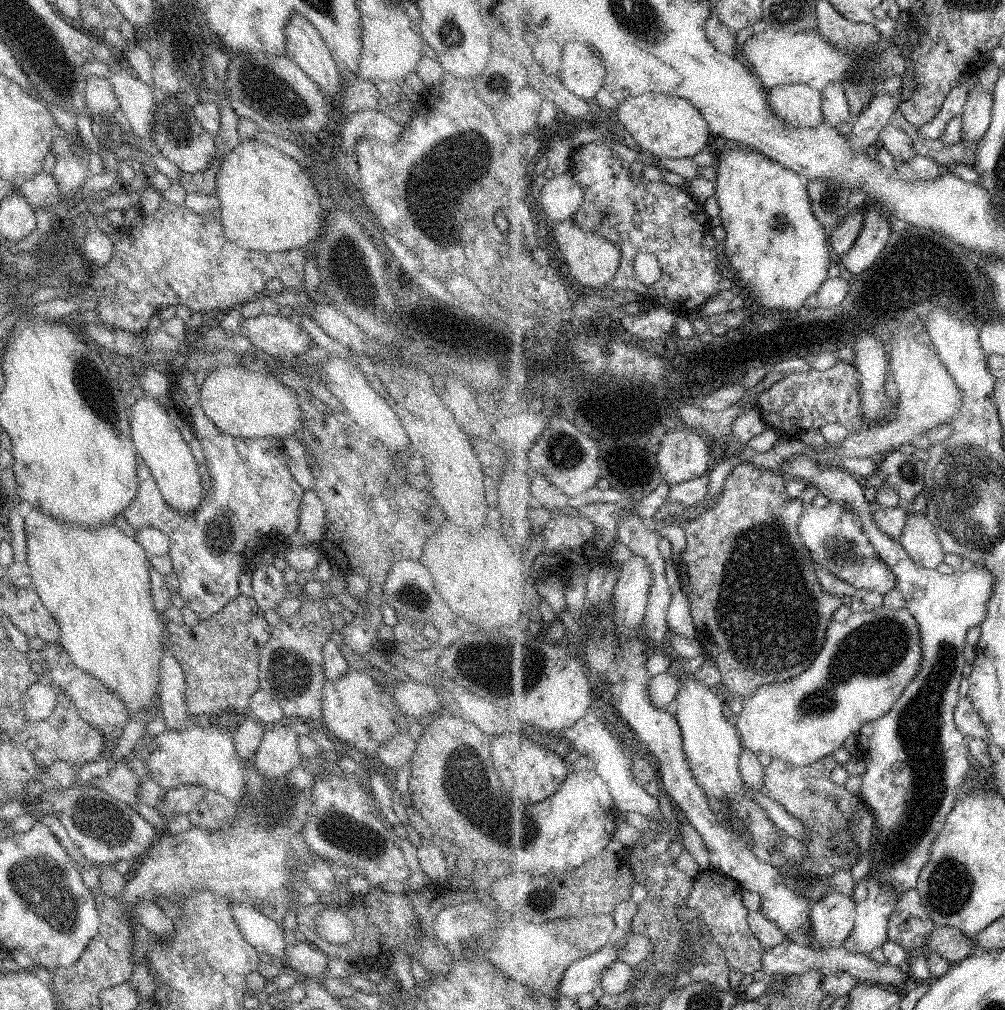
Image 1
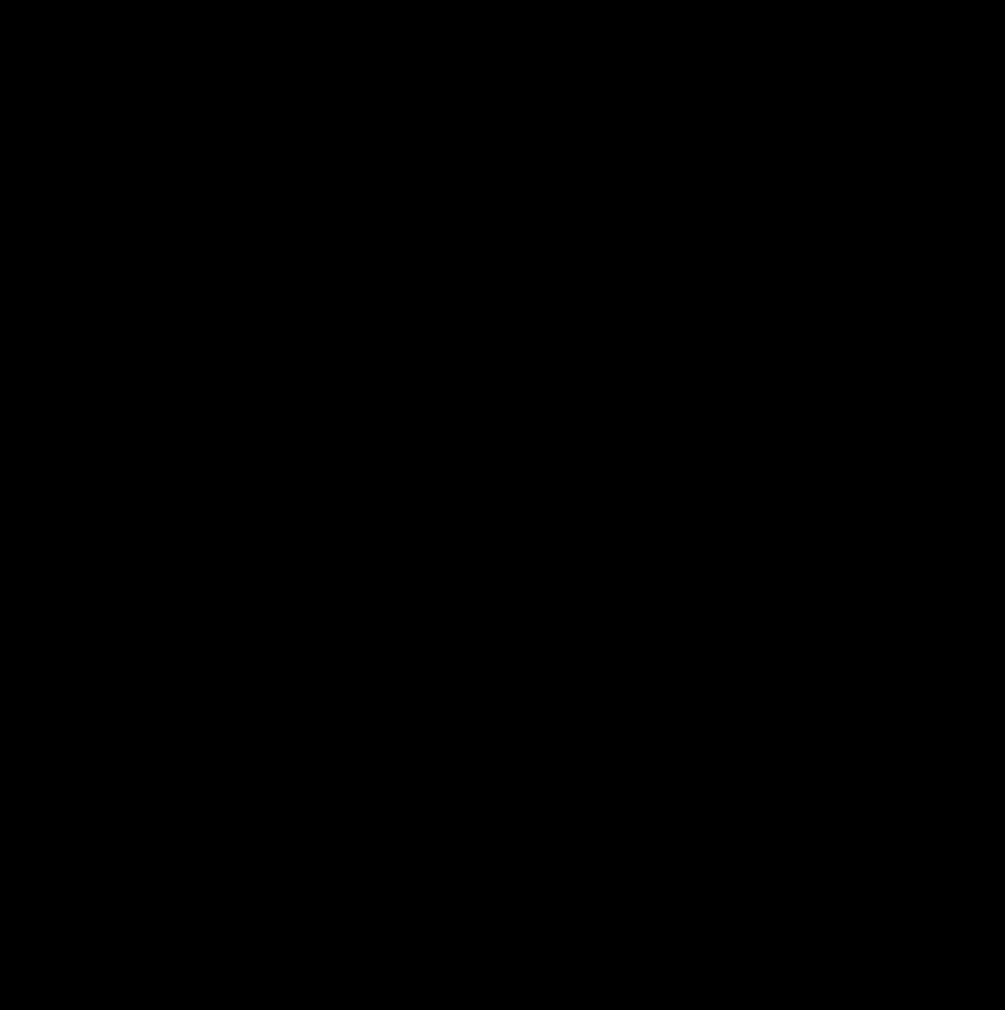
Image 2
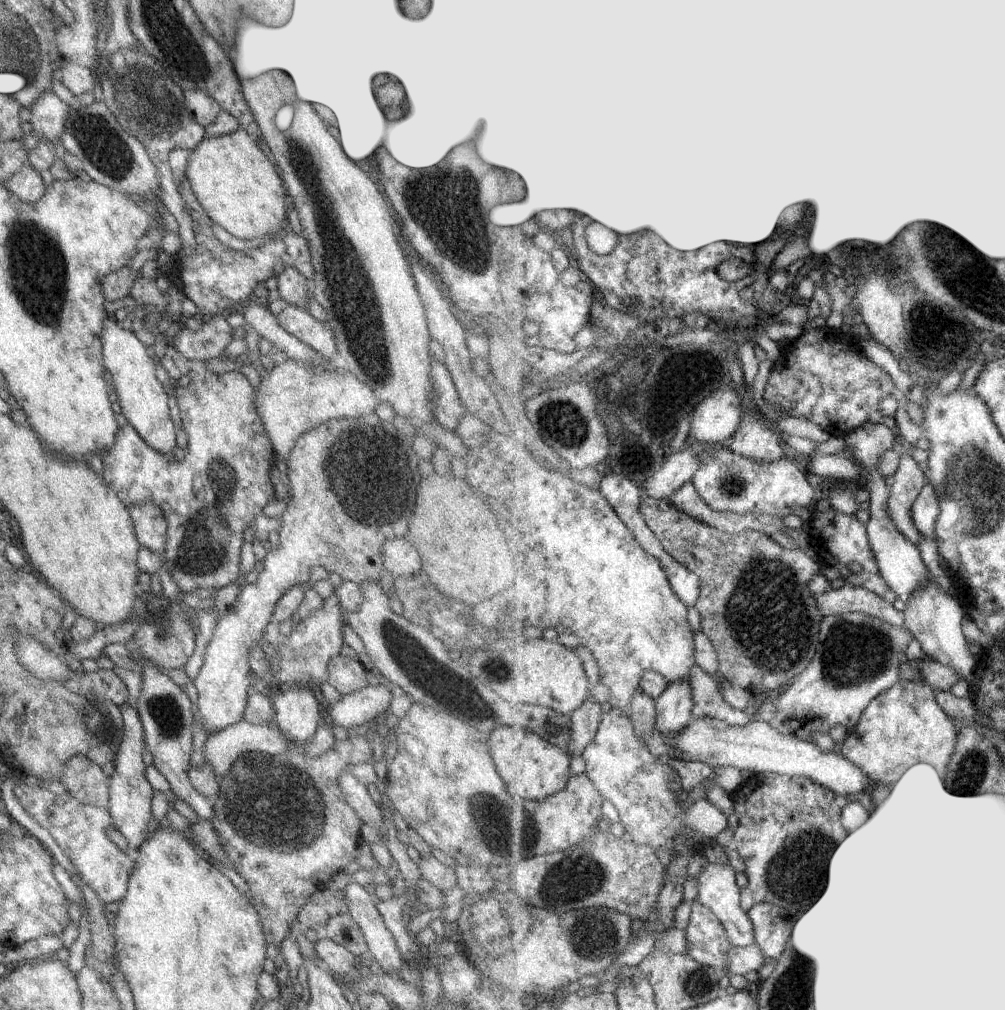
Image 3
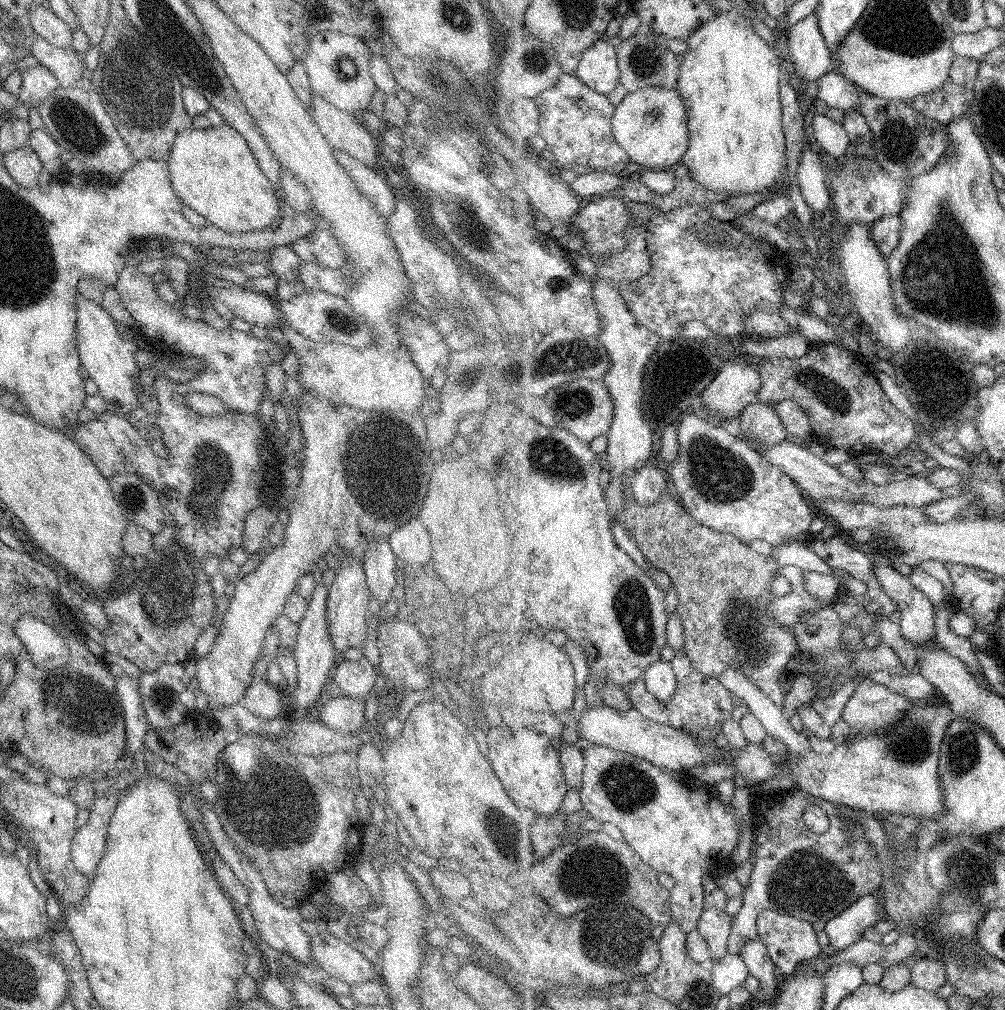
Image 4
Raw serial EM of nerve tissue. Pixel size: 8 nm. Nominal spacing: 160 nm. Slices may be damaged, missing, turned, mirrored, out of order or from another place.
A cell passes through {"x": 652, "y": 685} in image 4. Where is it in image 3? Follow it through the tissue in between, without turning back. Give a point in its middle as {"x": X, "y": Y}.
{"x": 675, "y": 709}

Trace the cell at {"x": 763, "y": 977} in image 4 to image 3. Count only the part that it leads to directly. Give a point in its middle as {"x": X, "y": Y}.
{"x": 717, "y": 888}

